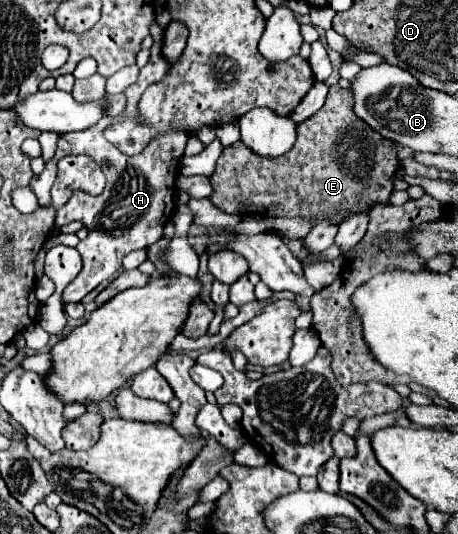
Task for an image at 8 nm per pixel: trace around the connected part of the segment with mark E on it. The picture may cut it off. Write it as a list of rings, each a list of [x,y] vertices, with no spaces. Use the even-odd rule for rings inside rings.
[[[330,86],[324,106],[322,106],[314,116],[310,116],[308,120],[304,120],[302,124],[298,124],[298,140],[296,140],[296,144],[292,146],[292,150],[290,150],[288,154],[278,156],[278,158],[262,158],[262,156],[254,154],[252,150],[248,150],[242,142],[232,144],[232,146],[226,148],[226,150],[222,152],[222,156],[218,158],[216,172],[214,172],[214,176],[210,178],[212,188],[214,188],[214,194],[210,196],[210,200],[212,200],[220,210],[230,212],[230,214],[260,214],[260,216],[278,216],[278,218],[280,218],[280,216],[282,216],[282,218],[316,218],[318,214],[326,214],[328,220],[334,222],[334,224],[342,224],[350,214],[368,214],[368,210],[370,210],[372,206],[376,206],[376,204],[388,204],[390,194],[392,194],[392,190],[394,190],[396,172],[398,172],[398,168],[400,168],[400,164],[398,164],[398,150],[396,150],[394,142],[386,140],[386,138],[380,136],[376,130],[372,130],[364,120],[360,120],[360,118],[354,114],[352,106],[354,106],[354,100],[352,100],[352,92],[350,92],[350,90],[344,90],[344,88],[340,88],[340,86]]]

